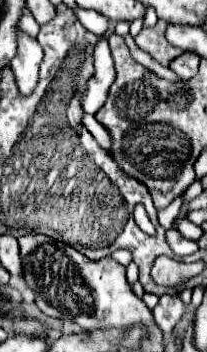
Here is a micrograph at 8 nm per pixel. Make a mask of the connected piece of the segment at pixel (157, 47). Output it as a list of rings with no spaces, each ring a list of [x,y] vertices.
[[[159,20],[153,28],[143,28],[139,32],[139,36],[135,36],[135,42],[139,48],[143,48],[145,52],[149,52],[157,62],[161,62],[163,66],[167,66],[173,58],[177,58],[179,54],[183,54],[185,50],[181,48],[175,48],[167,42],[165,38],[165,28],[167,28],[167,22],[165,20]]]

